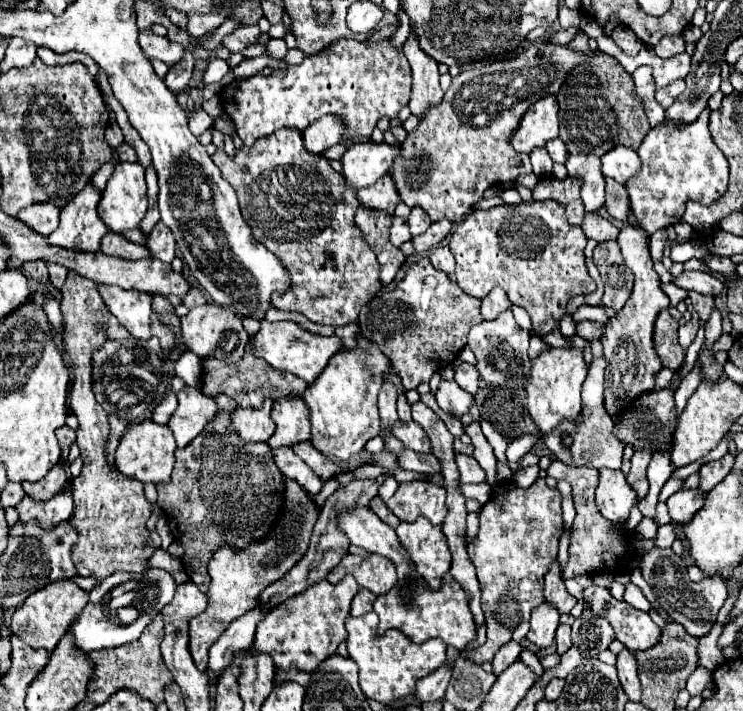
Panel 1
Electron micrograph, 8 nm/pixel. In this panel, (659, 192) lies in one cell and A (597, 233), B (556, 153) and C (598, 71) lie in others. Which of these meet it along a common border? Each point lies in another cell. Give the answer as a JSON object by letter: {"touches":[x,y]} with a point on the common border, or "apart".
{"A":"apart","B":"apart","C":{"touches":[643,139]}}

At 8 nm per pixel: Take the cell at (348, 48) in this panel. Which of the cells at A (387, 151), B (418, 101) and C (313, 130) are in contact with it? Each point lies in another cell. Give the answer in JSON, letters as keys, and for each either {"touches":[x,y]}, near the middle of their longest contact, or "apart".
{"A":{"touches":[361,142]},"B":{"touches":[410,73]},"C":{"touches":[326,115]}}

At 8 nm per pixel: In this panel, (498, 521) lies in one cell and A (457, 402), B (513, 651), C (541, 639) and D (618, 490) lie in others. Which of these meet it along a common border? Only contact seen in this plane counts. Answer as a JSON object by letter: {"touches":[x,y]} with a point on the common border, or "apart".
{"A":"apart","B":{"touches":[500,649]},"C":{"touches":[533,608]},"D":"apart"}

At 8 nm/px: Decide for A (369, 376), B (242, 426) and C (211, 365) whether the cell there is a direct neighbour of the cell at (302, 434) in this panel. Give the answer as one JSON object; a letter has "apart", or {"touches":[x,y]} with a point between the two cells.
{"A":{"touches":[308,417]},"B":{"touches":[273,421]},"C":{"touches":[289,397]}}

